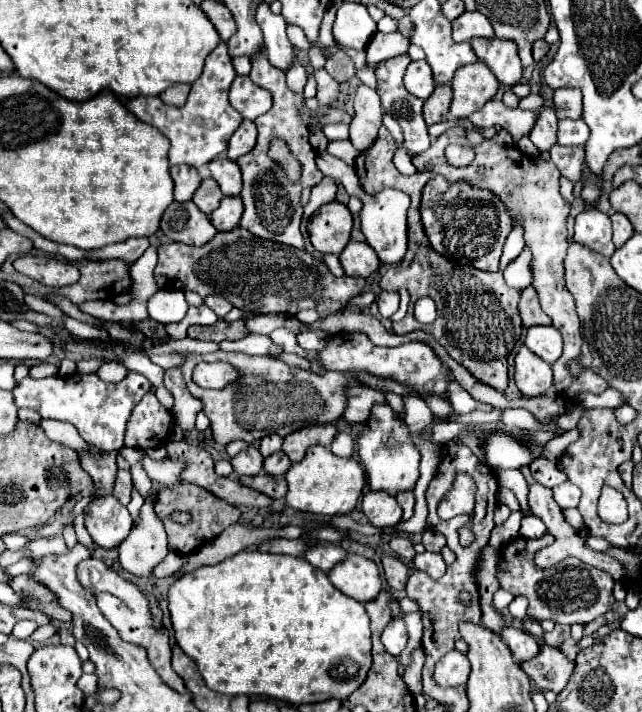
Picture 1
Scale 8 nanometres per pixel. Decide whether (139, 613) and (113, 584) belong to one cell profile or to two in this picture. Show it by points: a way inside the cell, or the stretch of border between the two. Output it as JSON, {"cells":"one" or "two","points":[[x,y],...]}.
{"cells":"one","points":[[125,596]]}

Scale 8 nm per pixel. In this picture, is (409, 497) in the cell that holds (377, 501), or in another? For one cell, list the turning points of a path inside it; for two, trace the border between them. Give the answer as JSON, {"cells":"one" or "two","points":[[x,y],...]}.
{"cells":"two","points":[[395,497],[397,499],[397,502],[400,504],[400,507],[403,509],[402,519]]}

